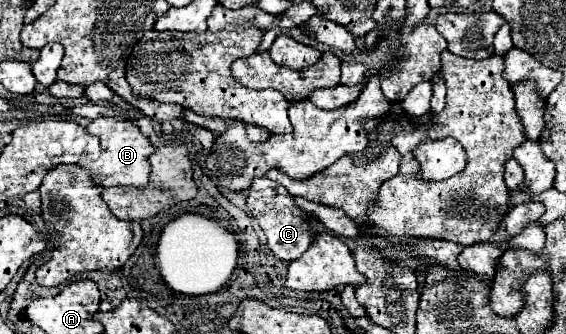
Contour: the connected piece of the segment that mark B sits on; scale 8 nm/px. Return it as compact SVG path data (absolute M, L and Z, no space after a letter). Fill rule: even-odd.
M98 116L96 120L92 120L86 126L88 134L98 136L102 142L102 162L96 160L86 160L82 162L82 166L86 170L92 172L92 180L102 186L102 188L110 188L110 186L144 186L148 182L150 176L150 164L148 164L148 156L154 152L154 146L150 144L150 140L138 130L138 126L134 126L128 120L112 120L112 118L104 118Z

